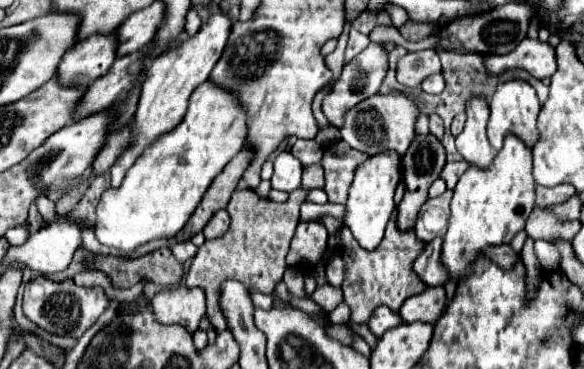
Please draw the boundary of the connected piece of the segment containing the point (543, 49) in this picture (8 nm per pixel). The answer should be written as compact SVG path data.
M526 37L508 55L488 55L486 57L486 69L494 75L502 73L504 69L514 69L514 67L522 67L530 71L530 75L534 75L536 79L552 77L554 71L558 71L556 49L550 43Z

